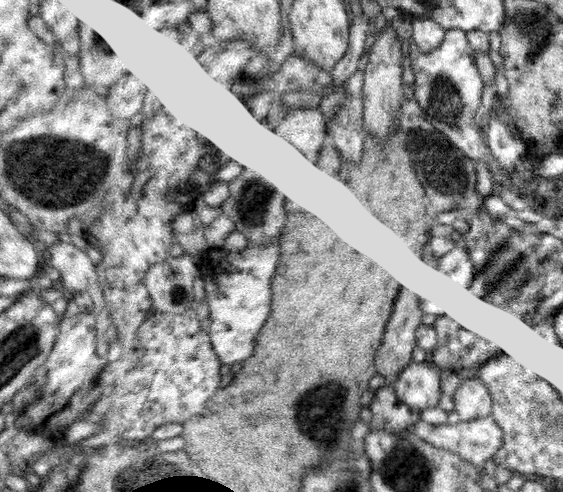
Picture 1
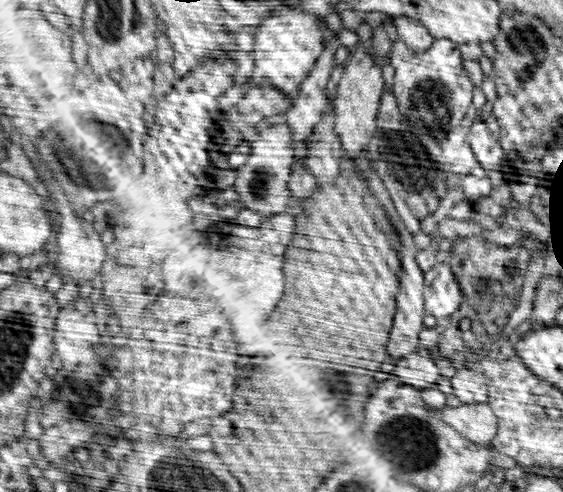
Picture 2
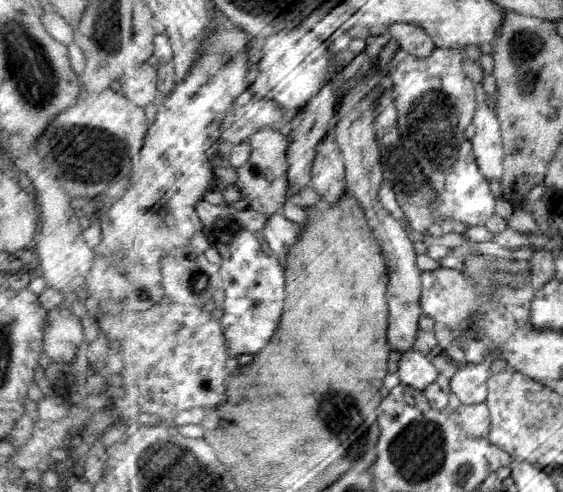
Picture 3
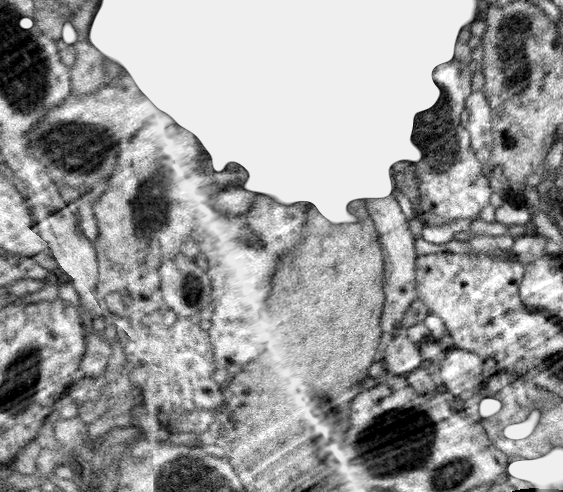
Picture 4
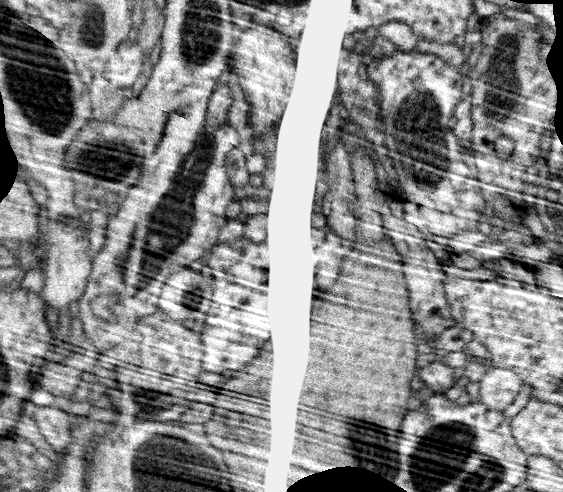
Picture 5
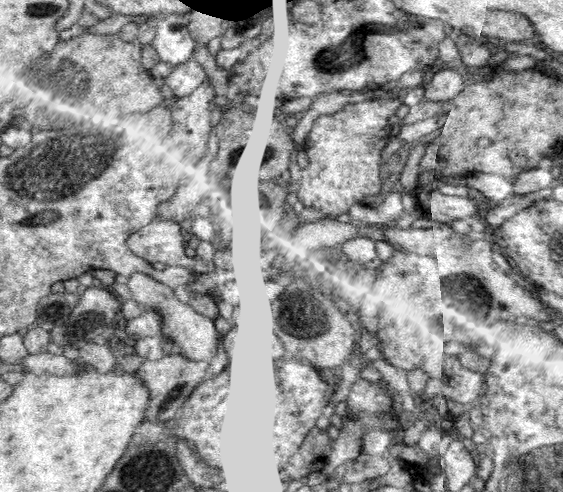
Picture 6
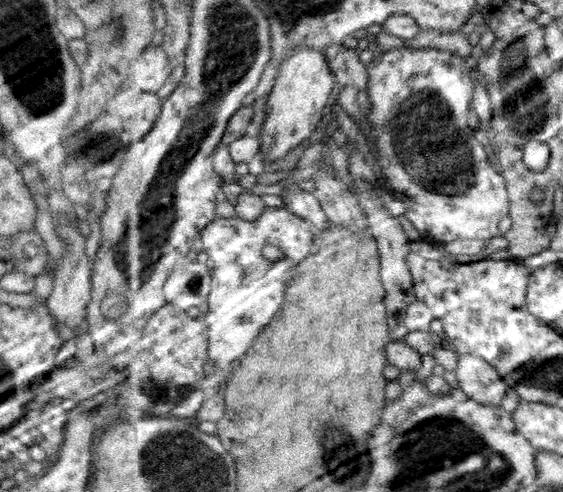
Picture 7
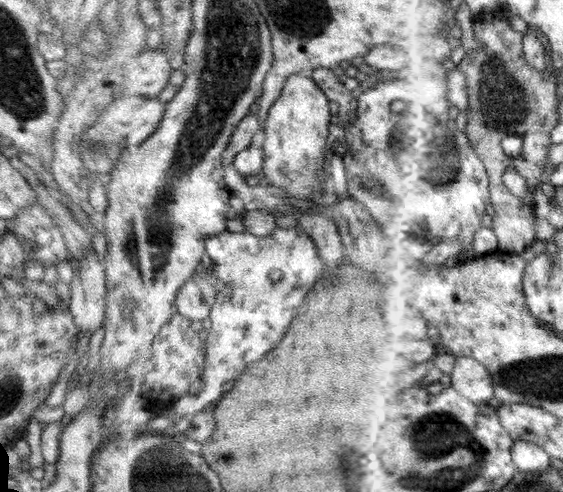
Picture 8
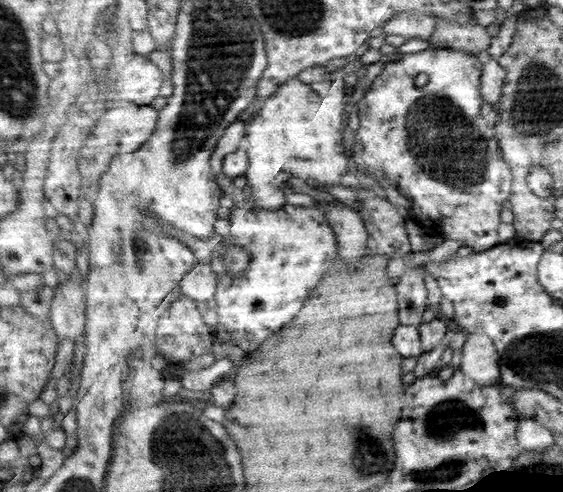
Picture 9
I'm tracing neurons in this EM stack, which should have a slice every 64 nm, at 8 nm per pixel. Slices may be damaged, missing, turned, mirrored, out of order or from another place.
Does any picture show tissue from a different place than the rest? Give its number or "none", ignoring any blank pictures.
6

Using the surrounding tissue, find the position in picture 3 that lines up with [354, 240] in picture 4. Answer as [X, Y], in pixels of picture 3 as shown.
[353, 256]

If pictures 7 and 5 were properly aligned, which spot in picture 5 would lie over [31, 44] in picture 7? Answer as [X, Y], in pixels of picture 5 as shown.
[37, 68]

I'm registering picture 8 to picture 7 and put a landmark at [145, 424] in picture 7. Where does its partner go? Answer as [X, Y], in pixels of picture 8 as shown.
[135, 443]

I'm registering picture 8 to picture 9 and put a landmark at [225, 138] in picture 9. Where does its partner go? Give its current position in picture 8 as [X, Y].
[237, 134]

